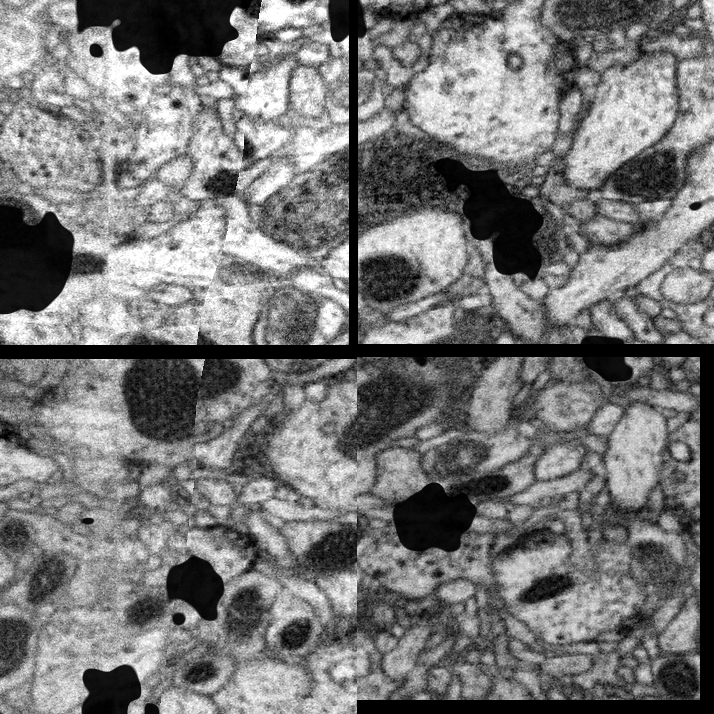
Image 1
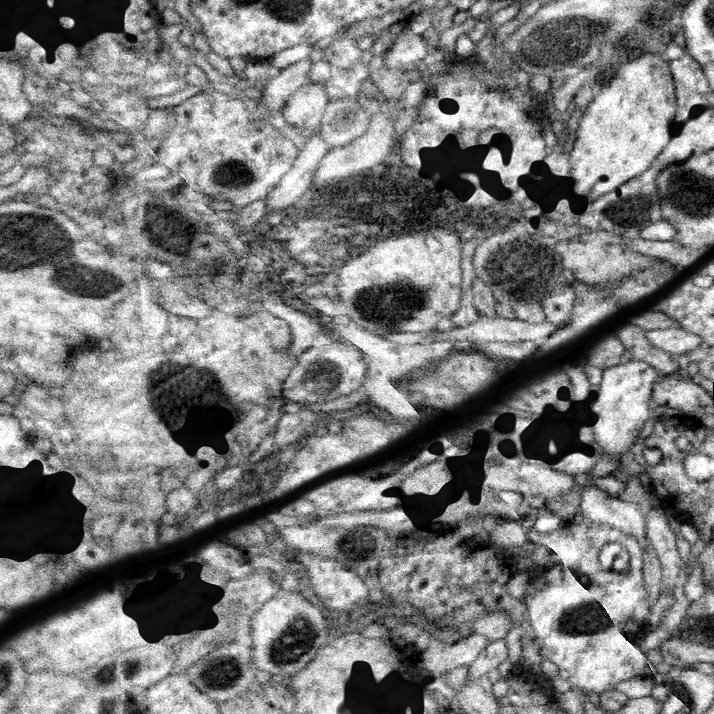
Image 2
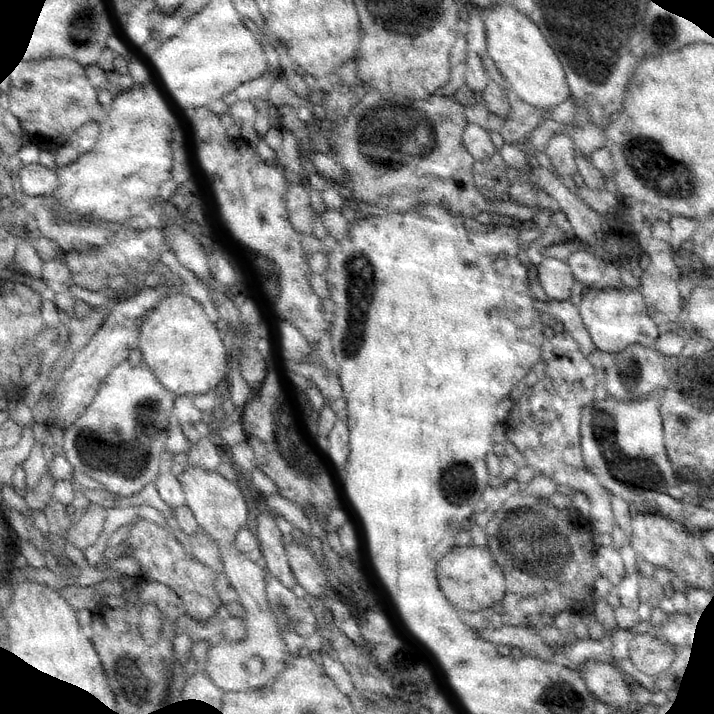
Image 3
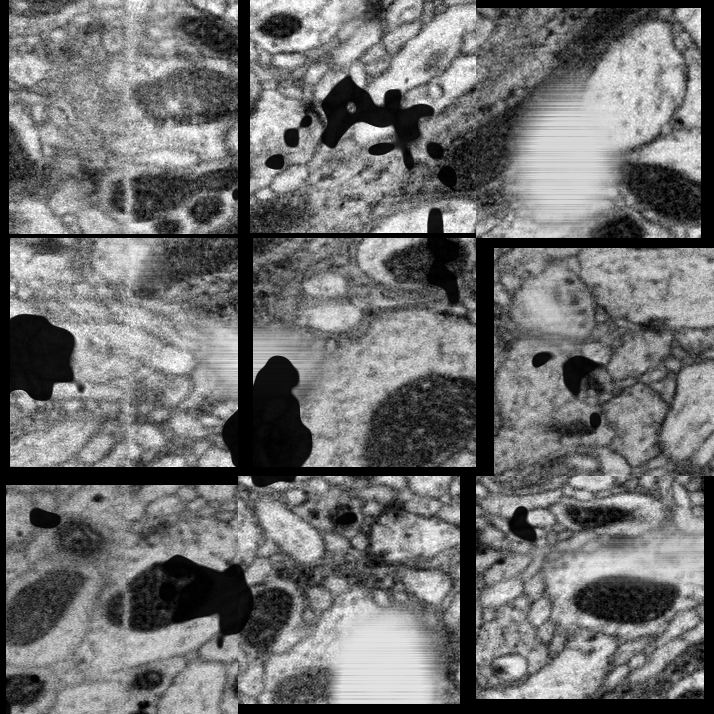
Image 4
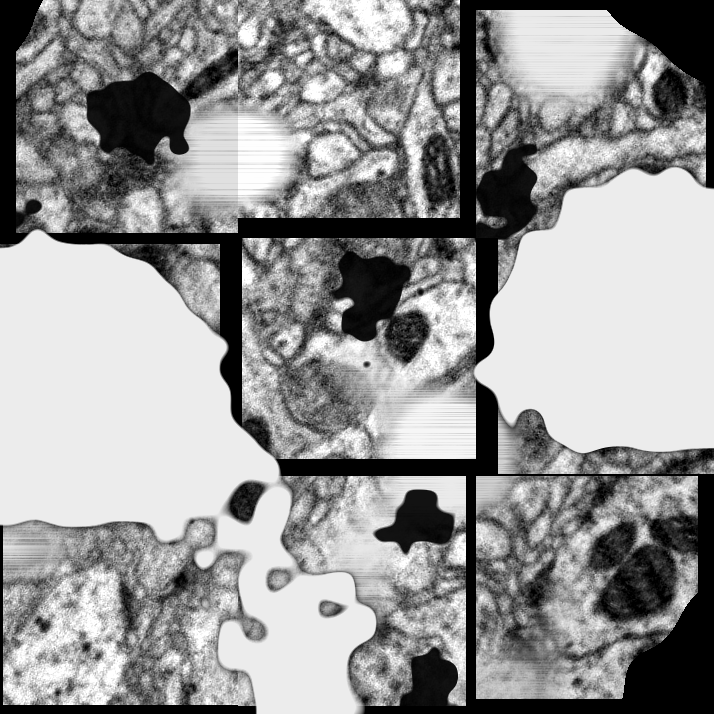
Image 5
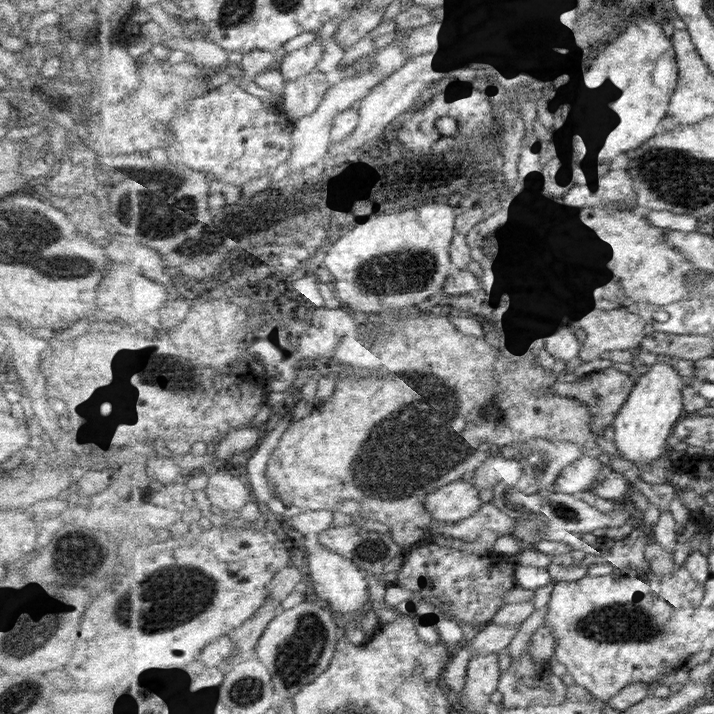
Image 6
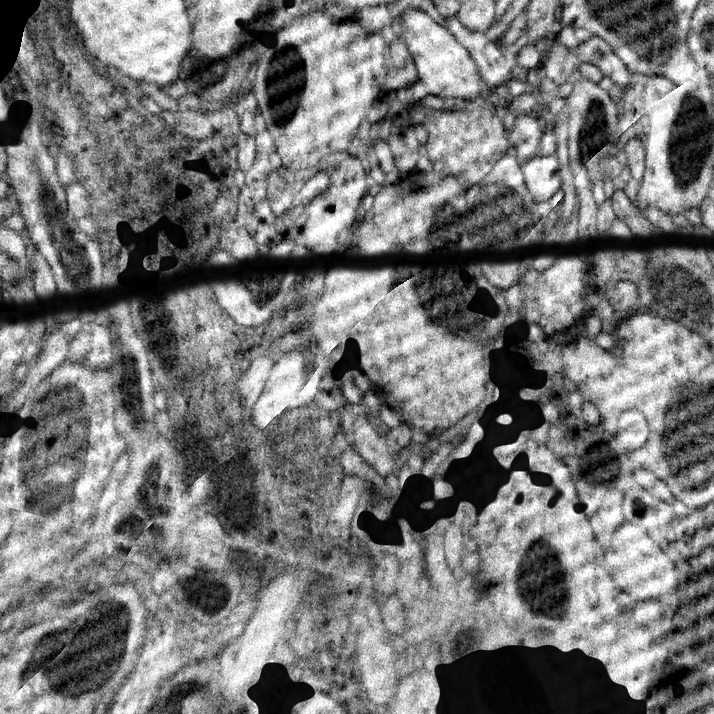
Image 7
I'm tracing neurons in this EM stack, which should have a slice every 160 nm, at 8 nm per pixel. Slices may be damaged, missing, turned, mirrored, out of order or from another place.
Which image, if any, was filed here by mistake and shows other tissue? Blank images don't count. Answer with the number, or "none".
3

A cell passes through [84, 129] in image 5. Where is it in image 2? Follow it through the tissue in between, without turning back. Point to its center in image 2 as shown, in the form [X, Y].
[441, 658]

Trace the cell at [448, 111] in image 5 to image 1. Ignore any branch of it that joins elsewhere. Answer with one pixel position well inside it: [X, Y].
[606, 321]

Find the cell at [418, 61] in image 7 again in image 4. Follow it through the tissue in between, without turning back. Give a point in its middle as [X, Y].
[701, 406]

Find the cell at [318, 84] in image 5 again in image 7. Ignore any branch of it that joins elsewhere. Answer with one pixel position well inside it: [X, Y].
[543, 174]

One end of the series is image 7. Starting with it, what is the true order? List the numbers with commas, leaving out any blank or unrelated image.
7, 4, 6, 2, 1, 5

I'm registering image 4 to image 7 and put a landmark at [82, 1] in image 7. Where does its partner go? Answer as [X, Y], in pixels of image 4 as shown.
[648, 16]

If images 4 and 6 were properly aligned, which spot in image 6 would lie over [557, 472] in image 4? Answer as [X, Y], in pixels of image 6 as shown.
[524, 452]

